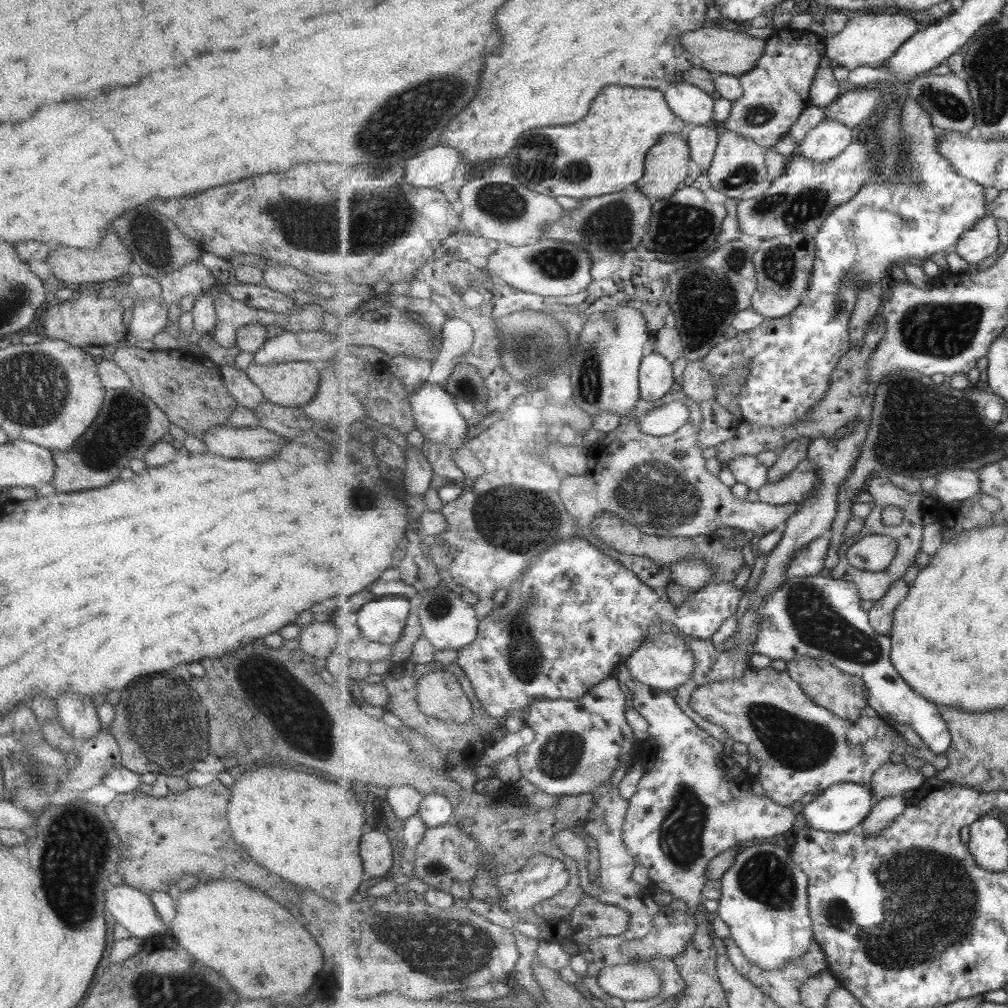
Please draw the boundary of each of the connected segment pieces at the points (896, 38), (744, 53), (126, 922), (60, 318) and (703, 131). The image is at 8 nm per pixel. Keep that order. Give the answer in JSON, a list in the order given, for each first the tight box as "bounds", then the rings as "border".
[{"bounds":[827,12,919,72],"border":[[[866,12],[850,19],[843,32],[836,36],[833,35],[833,38],[827,42],[827,54],[831,56],[831,61],[835,65],[844,67],[849,72],[860,66],[879,68],[889,62],[897,50],[918,31],[919,22],[902,13],[877,14]]]},{"bounds":[679,25,767,76],"border":[[[710,25],[679,36],[679,41],[691,52],[692,58],[701,59],[701,66],[713,73],[733,74],[740,76],[757,68],[759,59],[765,54],[767,40],[755,38],[743,31],[726,30]]]},{"bounds":[103,885,165,940],"border":[[[125,885],[109,886],[103,896],[104,908],[126,928],[130,936],[147,940],[148,937],[164,935],[165,923],[157,915],[149,895]]]},{"bounds":[43,286,128,347],"border":[[[97,286],[81,287],[66,301],[56,301],[49,306],[43,320],[45,334],[51,339],[67,342],[75,347],[114,344],[122,341],[128,330],[123,323],[125,307],[113,297],[102,296]]]},{"bounds":[687,125,720,176],"border":[[[709,125],[697,126],[688,132],[687,140],[691,147],[691,160],[697,163],[701,175],[709,176],[709,169],[720,142],[719,132]]]}]

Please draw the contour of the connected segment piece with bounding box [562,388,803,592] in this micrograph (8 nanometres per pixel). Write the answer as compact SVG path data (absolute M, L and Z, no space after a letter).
M681 388L670 391L659 407L673 402L683 402L691 410L691 417L683 428L669 436L644 433L640 428L640 419L645 415L645 402L639 400L633 415L622 418L615 431L587 449L590 465L587 473L581 477L565 475L562 487L563 502L579 524L578 536L599 547L603 554L621 562L635 572L641 582L660 592L668 585L671 566L646 556L623 554L608 546L591 529L597 513L614 512L648 535L695 537L712 534L719 528L741 528L760 537L787 526L787 521L801 511L803 505L775 506L760 500L749 502L736 498L729 486L707 470L704 448L699 443L699 426L703 424L700 404L689 399Z

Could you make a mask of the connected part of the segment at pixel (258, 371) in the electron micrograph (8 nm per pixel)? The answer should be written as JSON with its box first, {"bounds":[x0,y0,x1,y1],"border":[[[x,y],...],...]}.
{"bounds":[244,362,321,407],"border":[[[287,362],[272,366],[251,363],[244,372],[269,403],[301,407],[316,394],[321,376],[319,369],[313,362]]]}

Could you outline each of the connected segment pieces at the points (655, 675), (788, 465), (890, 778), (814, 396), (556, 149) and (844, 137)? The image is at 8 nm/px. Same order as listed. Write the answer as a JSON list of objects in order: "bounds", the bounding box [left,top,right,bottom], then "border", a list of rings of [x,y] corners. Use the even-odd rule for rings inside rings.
[{"bounds":[625,633,698,691],"border":[[[671,633],[647,638],[643,646],[639,647],[639,650],[635,651],[625,663],[631,676],[634,676],[639,682],[665,691],[679,688],[694,678],[695,669],[698,666],[695,654],[690,645],[683,640],[683,636],[675,636]]]},{"bounds":[769,437,813,484],"border":[[[799,437],[781,449],[778,461],[770,469],[769,484],[779,482],[779,480],[787,477],[802,464],[803,460],[807,460],[809,445],[813,439],[811,437]]]},{"bounds":[871,762,927,803],"border":[[[889,762],[875,773],[871,789],[878,803],[887,796],[899,797],[907,790],[915,791],[927,780],[920,768],[912,768],[903,762]]]},{"bounds":[703,100,988,427],"border":[[[915,100],[903,102],[901,106],[905,106],[903,110],[903,136],[905,136],[907,146],[905,146],[905,151],[903,151],[905,159],[903,159],[903,165],[899,167],[899,173],[895,173],[895,177],[889,179],[887,183],[867,181],[849,202],[835,208],[831,216],[824,222],[821,230],[816,234],[817,250],[815,270],[812,274],[810,288],[804,295],[802,303],[790,315],[779,319],[765,319],[763,324],[755,328],[755,330],[743,333],[739,332],[737,337],[721,342],[716,348],[713,348],[713,350],[709,352],[707,357],[703,358],[706,368],[712,373],[716,389],[719,389],[719,387],[724,384],[722,379],[727,378],[731,372],[736,372],[738,368],[744,368],[744,366],[750,367],[746,369],[746,372],[748,372],[747,385],[745,385],[745,388],[743,388],[740,393],[740,408],[742,412],[739,420],[753,425],[759,425],[760,427],[783,427],[785,425],[795,425],[795,423],[807,419],[806,417],[810,416],[810,413],[822,403],[823,398],[825,398],[827,392],[830,391],[831,380],[834,376],[834,371],[838,368],[838,363],[842,360],[842,357],[846,356],[847,352],[850,352],[852,349],[850,324],[855,314],[855,309],[858,306],[859,291],[863,291],[863,289],[869,287],[871,283],[881,280],[883,276],[888,274],[887,268],[891,268],[894,264],[902,265],[903,263],[908,263],[911,258],[917,258],[924,262],[928,258],[931,258],[933,254],[952,251],[959,242],[959,238],[963,237],[963,234],[965,234],[967,230],[974,228],[975,224],[978,224],[983,217],[988,215],[986,187],[974,180],[968,179],[966,176],[961,176],[955,170],[954,164],[939,152],[939,129],[934,125],[931,114],[927,112],[919,102],[915,102]]]},{"bounds":[508,86,685,199],"border":[[[607,86],[595,98],[585,120],[571,126],[531,129],[522,135],[519,146],[508,157],[513,158],[510,166],[519,182],[529,190],[556,199],[593,198],[621,192],[638,183],[645,176],[645,158],[649,151],[663,136],[683,132],[685,125],[667,102],[666,93],[655,88]],[[527,164],[531,168],[527,168]]]},{"bounds":[797,119,853,163],"border":[[[837,119],[822,120],[807,132],[797,154],[820,163],[832,161],[853,143],[853,138],[853,129]]]}]

